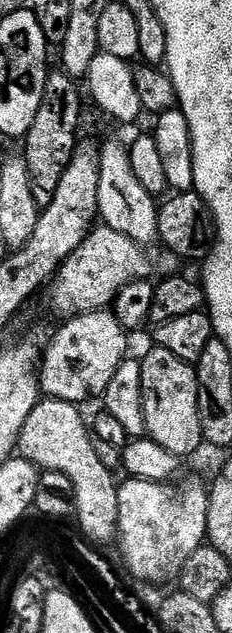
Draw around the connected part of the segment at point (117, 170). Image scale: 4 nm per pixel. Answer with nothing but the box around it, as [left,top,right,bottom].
[98,144,158,246]

